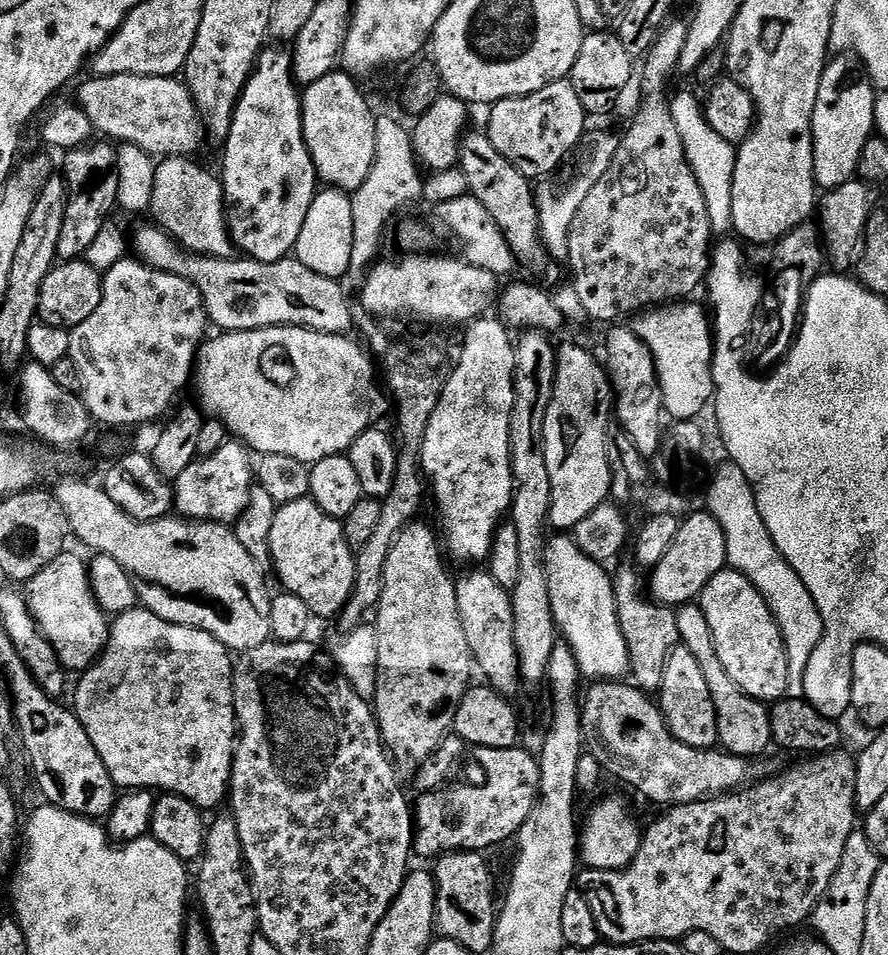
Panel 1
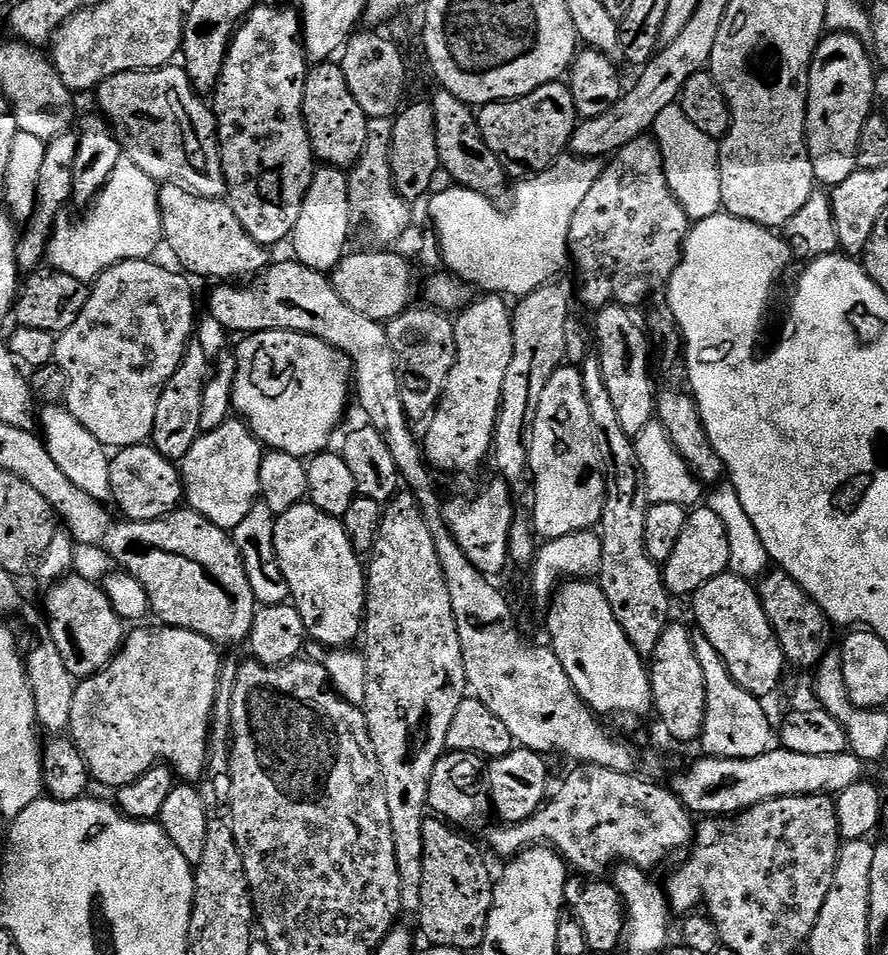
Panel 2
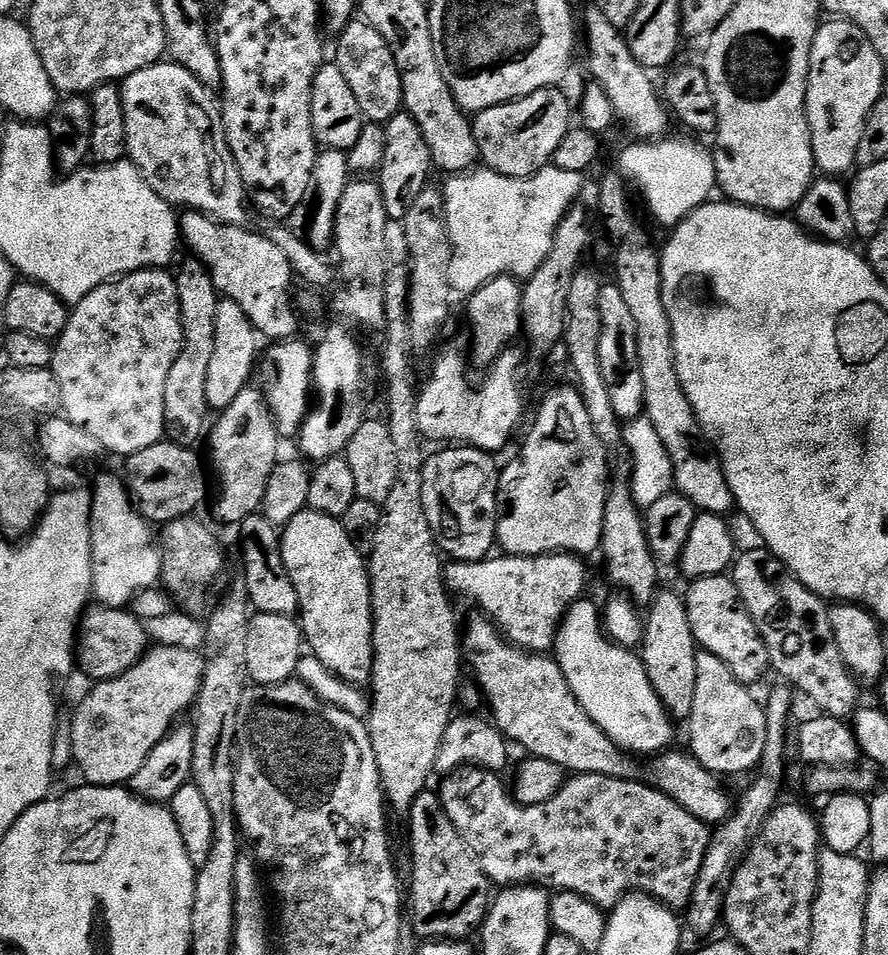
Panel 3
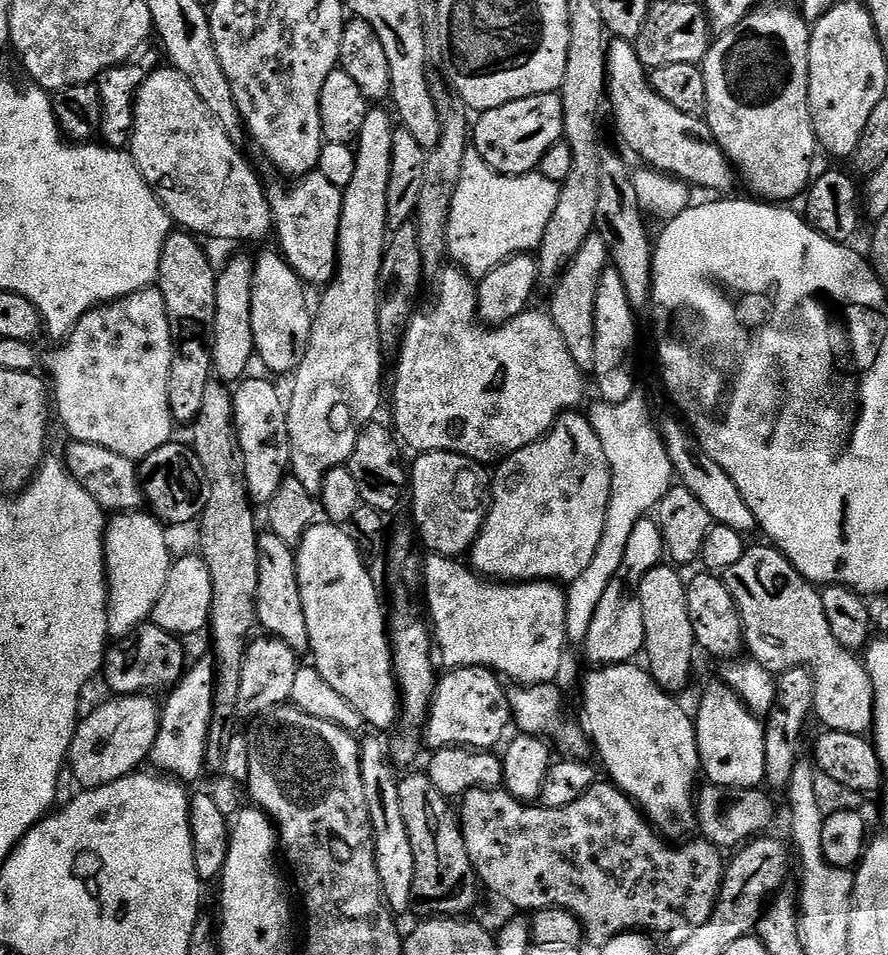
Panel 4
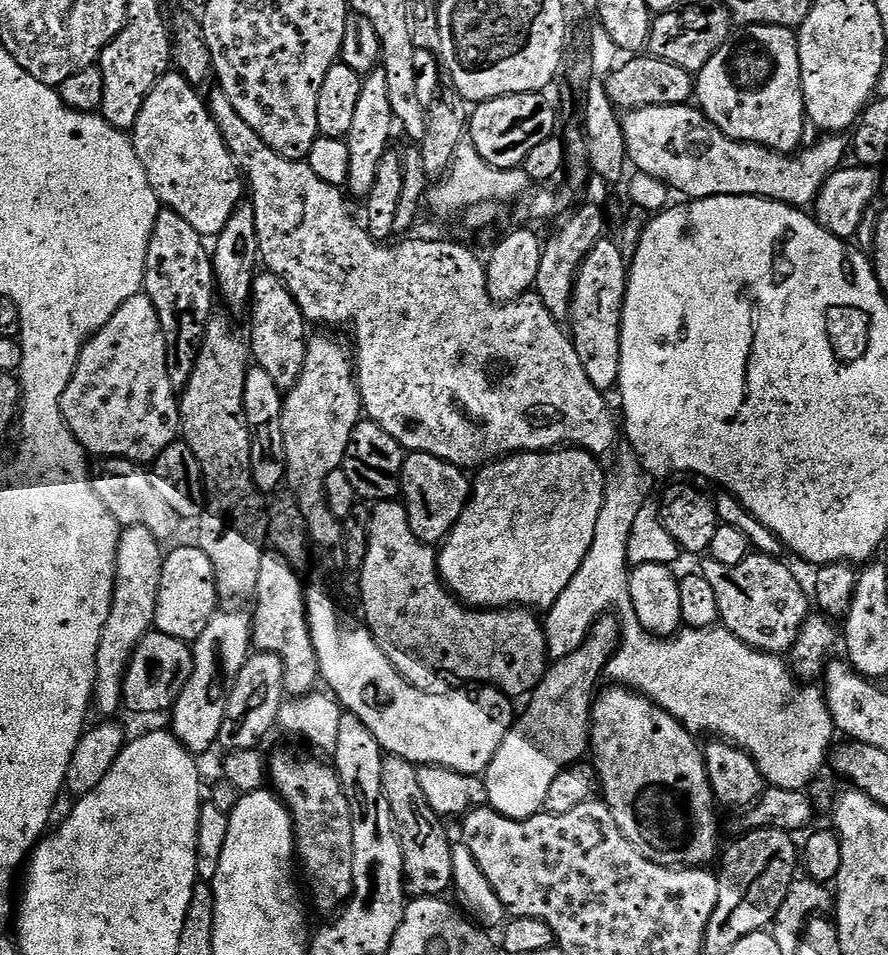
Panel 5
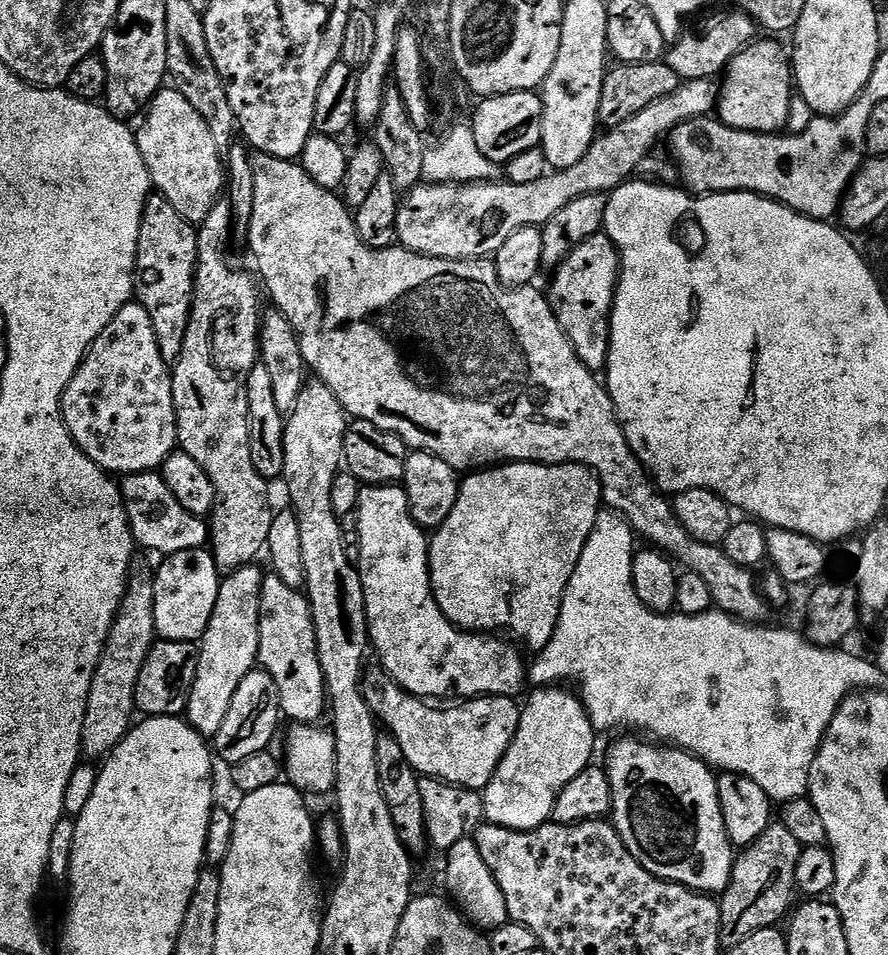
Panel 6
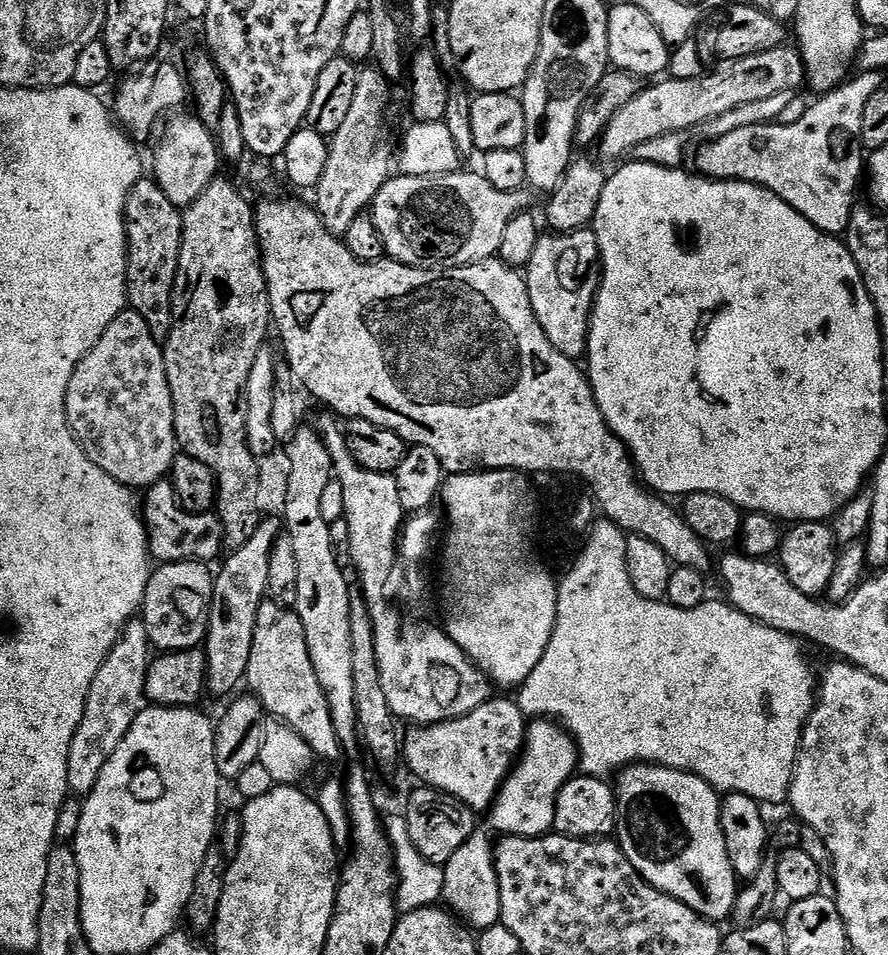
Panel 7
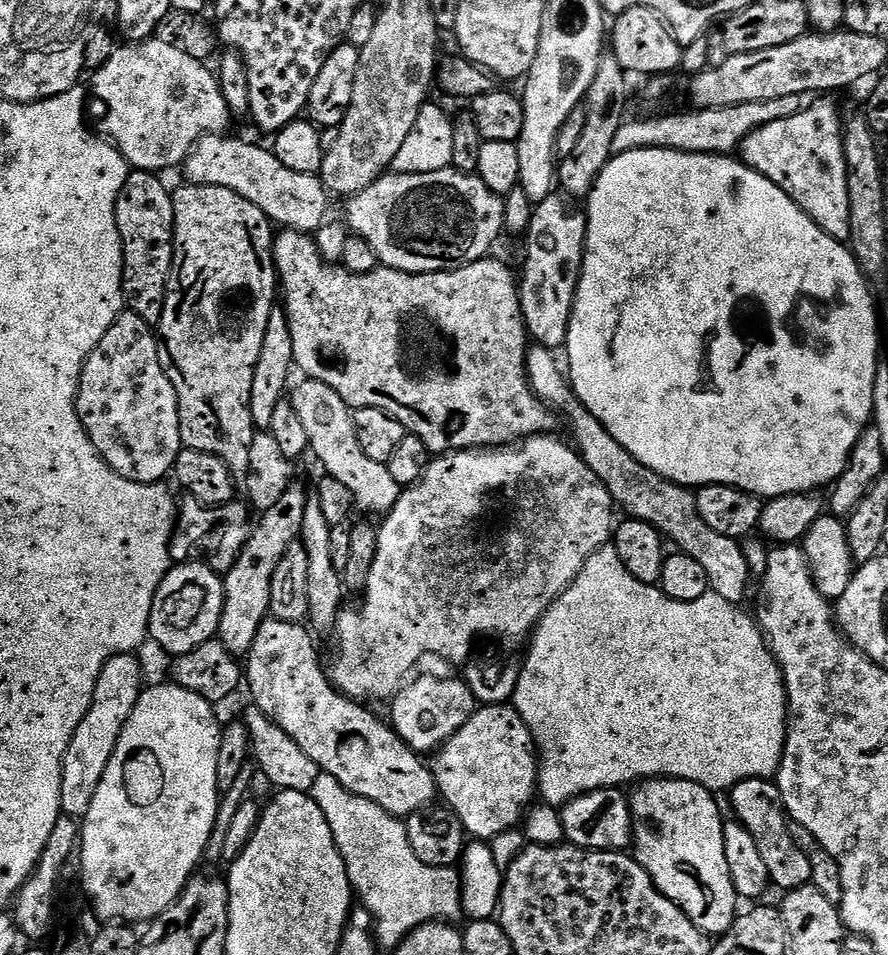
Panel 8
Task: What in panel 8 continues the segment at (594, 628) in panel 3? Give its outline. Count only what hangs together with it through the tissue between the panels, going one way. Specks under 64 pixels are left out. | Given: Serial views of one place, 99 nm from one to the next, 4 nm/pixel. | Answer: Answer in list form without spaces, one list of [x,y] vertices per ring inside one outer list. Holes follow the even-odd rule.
[[[645,780],[637,783],[630,792],[632,806],[632,842],[634,858],[648,872],[656,889],[670,898],[709,938],[725,936],[738,915],[738,897],[726,866],[724,845],[725,817],[720,817],[717,797],[708,789],[685,780]]]

